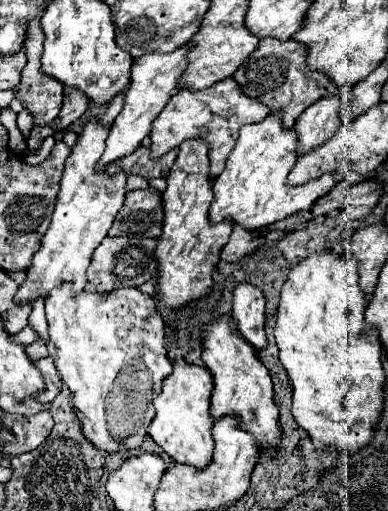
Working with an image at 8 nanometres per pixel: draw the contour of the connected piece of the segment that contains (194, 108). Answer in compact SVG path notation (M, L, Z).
M225 78L205 90L181 88L175 96L171 96L171 100L163 108L163 112L153 122L151 156L159 158L165 152L169 152L171 148L179 146L183 140L197 136L209 144L211 176L215 178L223 172L225 160L227 160L229 152L233 150L235 140L239 136L239 128L247 122L263 120L267 114L269 114L269 106L263 104L261 100L255 100L255 98L243 94L241 84L237 84L235 78Z

